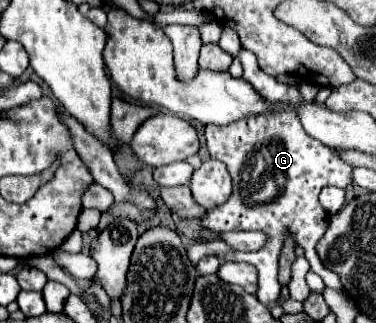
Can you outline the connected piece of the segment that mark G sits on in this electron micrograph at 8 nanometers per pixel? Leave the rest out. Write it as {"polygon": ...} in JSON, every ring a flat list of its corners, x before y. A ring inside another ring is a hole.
{"polygon":[[240,50,240,62,244,68,244,80,250,82,254,88,260,90,260,96,264,102,272,106,272,110,264,114,252,114,246,118,240,118,226,126,206,126,206,146,212,158,226,164,230,176,232,176,232,196,226,204,218,206,216,210,208,210,208,214,202,218,202,226,216,232,226,230,262,230,268,234,268,244,260,248,258,252,244,254,244,262,258,268,258,292,256,298,270,306,278,300,280,294,280,282,278,282,278,258,282,252,284,242,288,236,294,238,296,246,304,248,304,256,310,262,312,270,322,276,324,284,336,290,342,290,340,278,332,274,330,270,324,270,314,246,326,232,330,220,324,208,318,202,318,194,324,186,340,186,346,188,352,184,352,172,354,166,344,162,332,148,324,146,322,142,310,138,298,118,296,108,300,104,306,104,302,98,298,86,288,86,276,82,272,76,264,74,260,66,256,64,256,56,248,50],[276,104,288,104,286,110,274,110],[248,158,252,158,250,166,250,180,248,180],[256,160,262,160,262,164,256,164],[272,182,274,196,272,200,266,200,266,186]]}

